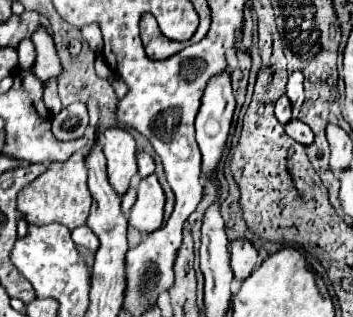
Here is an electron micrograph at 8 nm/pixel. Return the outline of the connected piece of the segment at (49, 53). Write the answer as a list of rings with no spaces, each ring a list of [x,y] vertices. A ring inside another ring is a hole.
[[[42,29],[42,33],[34,33],[32,41],[34,41],[36,53],[38,53],[36,65],[32,69],[34,77],[40,79],[42,83],[46,83],[52,77],[58,77],[62,73],[62,63],[56,55],[56,49],[54,49],[54,43],[52,43],[50,35]]]

